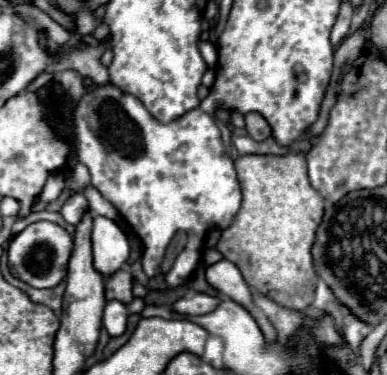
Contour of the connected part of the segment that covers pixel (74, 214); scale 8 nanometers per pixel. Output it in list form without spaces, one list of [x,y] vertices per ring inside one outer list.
[[[75,193],[75,195],[71,195],[67,201],[65,201],[65,205],[61,207],[61,217],[69,223],[69,225],[77,225],[79,221],[81,221],[81,217],[83,217],[83,213],[85,213],[85,207],[89,207],[89,203],[87,203],[87,199],[81,195],[81,193]]]

